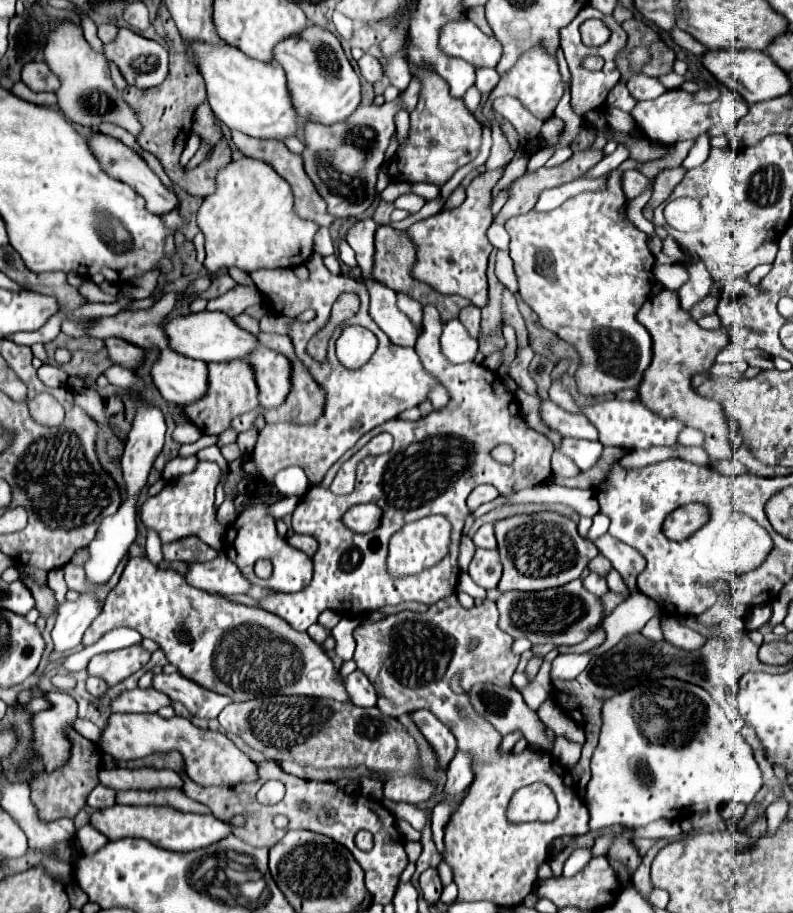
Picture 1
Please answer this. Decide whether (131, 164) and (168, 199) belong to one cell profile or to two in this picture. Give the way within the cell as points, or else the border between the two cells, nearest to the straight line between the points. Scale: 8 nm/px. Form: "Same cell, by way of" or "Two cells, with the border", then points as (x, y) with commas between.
Same cell, by way of (168, 198)

